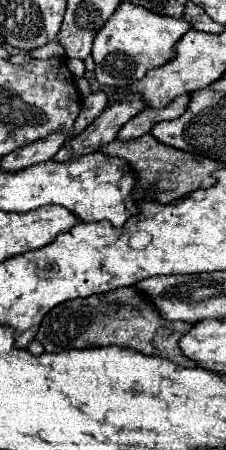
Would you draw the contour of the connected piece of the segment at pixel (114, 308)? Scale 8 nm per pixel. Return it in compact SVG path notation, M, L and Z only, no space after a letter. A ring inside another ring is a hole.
M121 287L103 295L91 295L85 299L75 299L53 307L39 325L35 341L39 341L47 353L61 353L67 349L87 349L87 347L105 347L119 345L137 349L145 355L157 355L169 359L181 367L197 367L195 361L189 361L179 349L179 337L189 331L189 323L165 321L151 307L147 297L137 293L131 287Z

